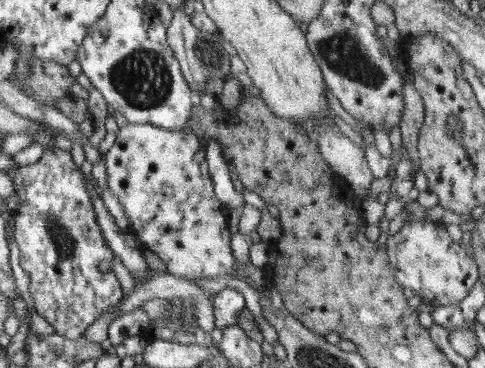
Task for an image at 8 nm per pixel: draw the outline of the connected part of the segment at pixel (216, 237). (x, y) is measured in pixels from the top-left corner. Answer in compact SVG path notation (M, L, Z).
M129 124L117 131L116 141L114 145L109 149L105 155L106 159L106 174L108 187L110 192L114 193L120 204L124 207L124 212L128 218L130 224L130 230L137 238L144 249L151 250L160 257L160 260L167 266L167 271L174 276L180 278L186 278L194 280L196 278L216 278L222 274L232 274L238 269L236 264L236 256L232 252L232 246L230 246L230 232L226 228L226 214L224 214L224 208L220 204L220 200L214 196L214 190L212 190L212 180L208 178L208 166L206 166L206 160L204 160L204 148L192 148L196 142L194 142L196 134L192 131L168 131L157 128L153 125L140 126L138 124Z

